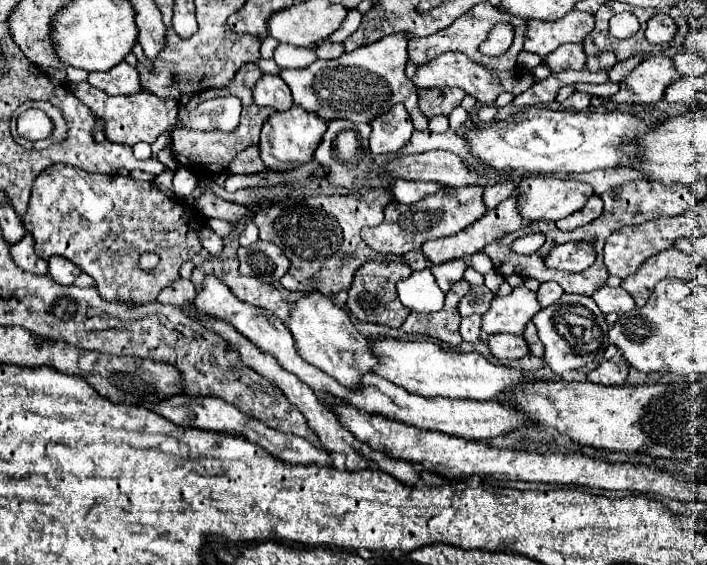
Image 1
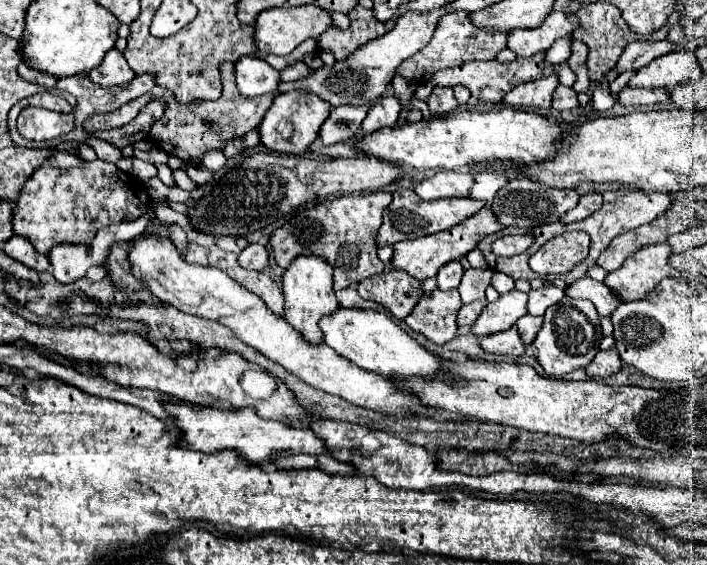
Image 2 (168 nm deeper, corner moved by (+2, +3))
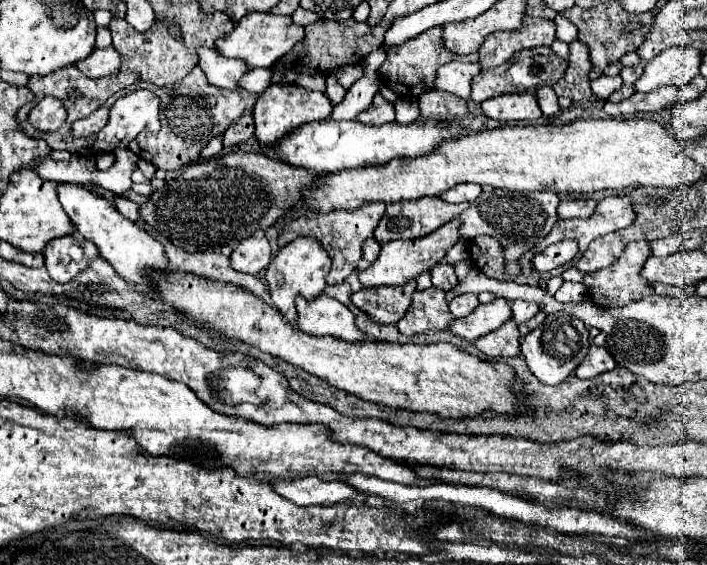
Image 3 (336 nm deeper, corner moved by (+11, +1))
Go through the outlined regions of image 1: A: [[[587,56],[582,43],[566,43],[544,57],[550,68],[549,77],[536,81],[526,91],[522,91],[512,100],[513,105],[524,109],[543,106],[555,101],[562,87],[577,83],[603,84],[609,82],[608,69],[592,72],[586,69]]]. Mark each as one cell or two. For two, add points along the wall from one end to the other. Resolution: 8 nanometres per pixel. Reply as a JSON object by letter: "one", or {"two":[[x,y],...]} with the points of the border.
{"A":{"two":[[585,69],[568,69],[551,72]]}}

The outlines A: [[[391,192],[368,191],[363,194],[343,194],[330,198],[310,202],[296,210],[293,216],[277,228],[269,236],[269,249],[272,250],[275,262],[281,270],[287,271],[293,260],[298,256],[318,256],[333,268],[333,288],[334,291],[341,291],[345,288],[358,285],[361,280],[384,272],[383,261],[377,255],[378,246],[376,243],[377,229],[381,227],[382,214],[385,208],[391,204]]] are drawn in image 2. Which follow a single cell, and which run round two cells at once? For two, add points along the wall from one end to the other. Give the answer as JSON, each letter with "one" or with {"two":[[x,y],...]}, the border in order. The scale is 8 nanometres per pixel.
{"A":"one"}

